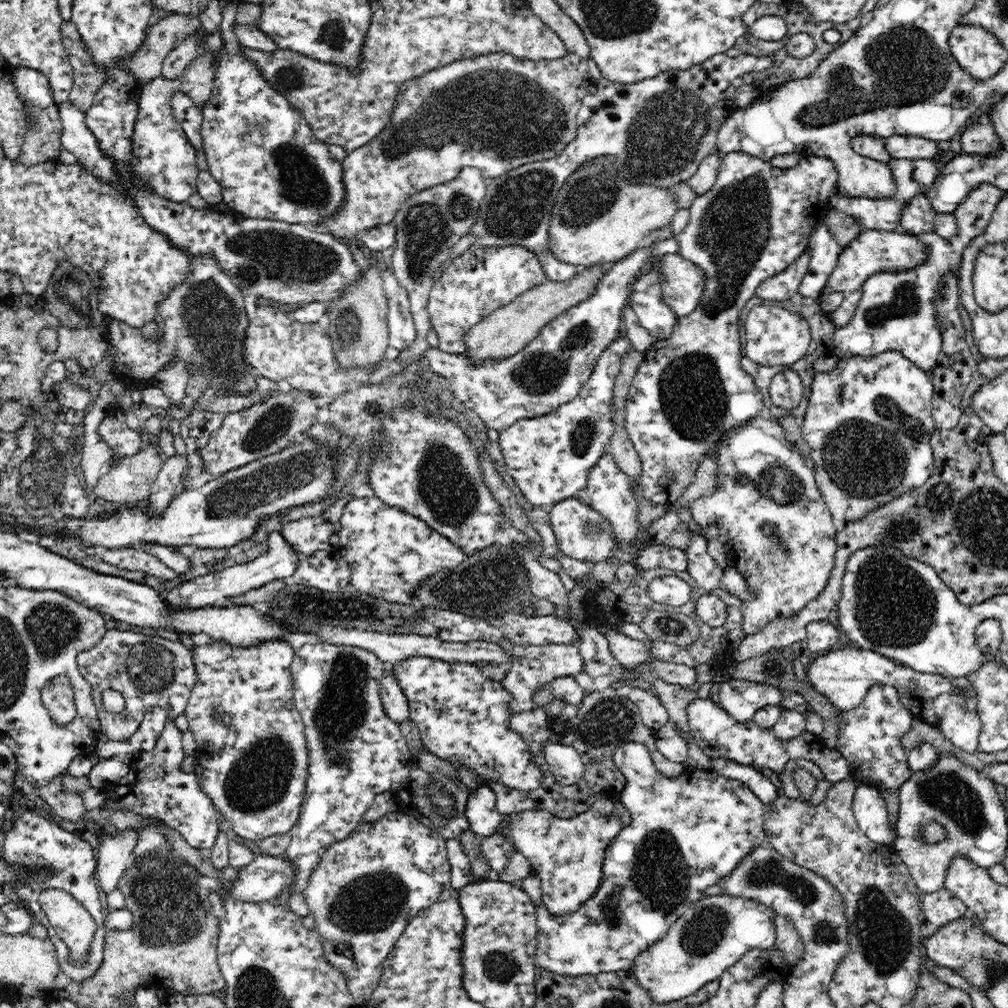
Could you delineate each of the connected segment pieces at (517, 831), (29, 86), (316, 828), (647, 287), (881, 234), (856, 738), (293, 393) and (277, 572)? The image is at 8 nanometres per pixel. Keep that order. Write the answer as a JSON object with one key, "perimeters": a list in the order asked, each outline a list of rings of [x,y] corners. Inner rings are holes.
{"perimeters":[[[[481,786],[468,798],[466,823],[480,838],[500,836],[512,844],[513,852],[522,854],[531,864],[531,874],[540,879],[541,900],[548,913],[563,917],[591,901],[602,884],[606,849],[623,830],[615,801],[598,799],[590,810],[569,819],[534,810],[506,815],[496,811],[493,790]]],[[[26,67],[14,68],[13,83],[25,109],[26,132],[30,132],[38,124],[34,113],[55,103],[52,86],[44,73]]],[[[308,642],[295,652],[289,668],[293,678],[292,704],[299,710],[305,724],[309,771],[301,812],[290,830],[291,842],[283,855],[296,865],[296,880],[287,887],[285,895],[276,898],[275,903],[289,907],[289,895],[303,892],[322,854],[358,828],[362,816],[370,810],[378,794],[401,788],[409,778],[410,770],[418,766],[417,756],[408,746],[399,723],[388,717],[383,707],[380,685],[386,666],[371,650],[355,646]]],[[[660,256],[654,259],[651,270],[644,276],[638,276],[630,294],[630,307],[636,313],[642,327],[657,339],[668,339],[677,324],[677,317],[662,301],[660,274],[656,273]]],[[[863,230],[856,240],[843,248],[838,256],[836,268],[830,274],[823,294],[841,292],[847,295],[849,291],[861,290],[862,284],[869,275],[877,271],[900,271],[911,268],[926,258],[925,246],[917,240],[917,235],[908,232]]],[[[873,684],[855,707],[847,711],[836,709],[839,733],[835,748],[848,761],[850,777],[873,789],[899,794],[913,774],[902,738],[915,719],[910,707],[899,697],[899,691],[889,684]]],[[[298,389],[275,390],[262,403],[249,409],[224,416],[222,426],[212,434],[208,444],[200,450],[207,479],[220,478],[249,462],[284,450],[296,442],[296,434],[304,434],[317,422],[318,407],[309,392]]],[[[270,532],[268,534],[267,546],[268,549],[265,552],[262,552],[258,558],[250,562],[229,566],[229,568],[216,574],[208,574],[192,580],[176,582],[163,595],[164,601],[177,608],[214,606],[223,602],[225,598],[234,598],[234,596],[240,596],[240,594],[248,592],[248,590],[256,590],[256,588],[260,588],[260,586],[264,586],[264,584],[268,584],[272,580],[293,577],[298,569],[302,554],[298,553],[296,549],[292,549],[279,532]]]]}

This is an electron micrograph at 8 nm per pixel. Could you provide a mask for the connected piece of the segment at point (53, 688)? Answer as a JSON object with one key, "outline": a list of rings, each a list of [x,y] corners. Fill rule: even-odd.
{"outline":[[[64,675],[48,681],[40,691],[40,702],[56,724],[64,726],[77,714],[73,686]]]}

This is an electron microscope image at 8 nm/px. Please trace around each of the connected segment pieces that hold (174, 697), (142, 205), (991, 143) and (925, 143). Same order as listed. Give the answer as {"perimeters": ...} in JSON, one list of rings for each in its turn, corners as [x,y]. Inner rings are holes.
{"perimeters":[[[[108,629],[102,640],[90,650],[80,652],[75,658],[81,675],[92,689],[92,698],[100,719],[101,732],[110,740],[128,742],[139,729],[144,714],[154,708],[165,709],[168,720],[185,712],[192,689],[198,678],[194,650],[180,642],[144,636],[143,633]],[[110,688],[122,693],[126,708],[118,714],[106,712],[101,703],[103,690]]],[[[131,183],[133,191],[131,195],[134,197],[134,206],[139,210],[139,215],[144,217],[144,220],[166,241],[170,241],[181,252],[188,253],[190,257],[213,257],[213,260],[221,266],[224,274],[236,285],[240,291],[248,292],[248,295],[255,296],[257,299],[264,298],[264,300],[272,300],[276,304],[284,304],[284,306],[296,306],[296,304],[311,304],[312,302],[320,302],[320,300],[339,300],[352,285],[358,285],[358,282],[363,278],[363,271],[360,269],[354,259],[352,259],[352,252],[344,244],[341,239],[337,239],[331,232],[324,232],[309,227],[305,224],[290,224],[289,222],[282,222],[276,219],[267,218],[248,218],[234,210],[226,210],[226,212],[212,209],[208,206],[205,209],[194,209],[190,203],[172,203],[162,197],[158,197],[154,192],[137,191],[137,187]]],[[[992,123],[970,125],[964,132],[961,132],[960,144],[962,152],[968,154],[990,156],[1002,150],[1002,141],[998,139]]],[[[894,135],[884,142],[886,152],[894,158],[931,160],[938,150],[936,141],[916,136]]]]}

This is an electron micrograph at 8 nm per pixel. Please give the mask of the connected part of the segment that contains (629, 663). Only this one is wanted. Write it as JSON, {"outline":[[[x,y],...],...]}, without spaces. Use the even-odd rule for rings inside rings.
{"outline":[[[616,630],[608,631],[605,637],[608,639],[614,658],[627,668],[651,664],[655,661],[648,644],[643,641],[632,639]]]}

